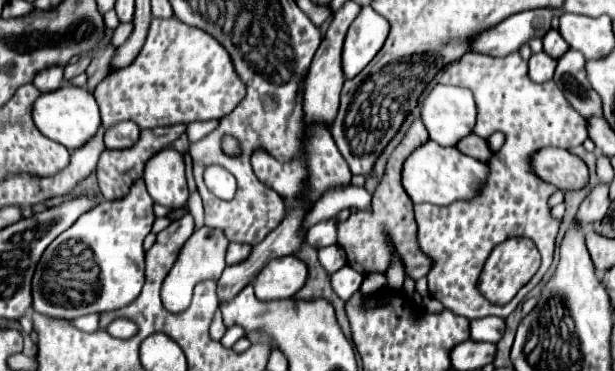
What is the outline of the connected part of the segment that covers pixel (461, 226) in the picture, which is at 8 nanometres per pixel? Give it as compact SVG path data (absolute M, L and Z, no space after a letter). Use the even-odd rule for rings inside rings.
M468 52L459 60L445 66L435 78L441 84L467 86L475 94L479 110L477 124L473 130L475 134L487 136L487 132L499 130L505 132L507 140L503 148L487 162L491 170L491 180L475 200L453 202L449 206L415 204L419 246L425 254L433 258L433 268L427 276L429 294L445 308L453 310L459 316L467 316L469 320L483 316L507 318L549 270L561 224L559 218L551 216L551 208L547 202L557 188L549 182L541 182L541 178L533 174L529 158L533 158L537 150L547 146L563 149L581 146L589 138L587 120L573 106L569 106L555 82L533 82L527 74L527 62L519 52L502 58ZM513 236L531 238L539 248L543 262L537 276L533 276L533 280L523 286L523 290L507 306L501 308L481 298L477 290L477 278L491 250L499 242Z

